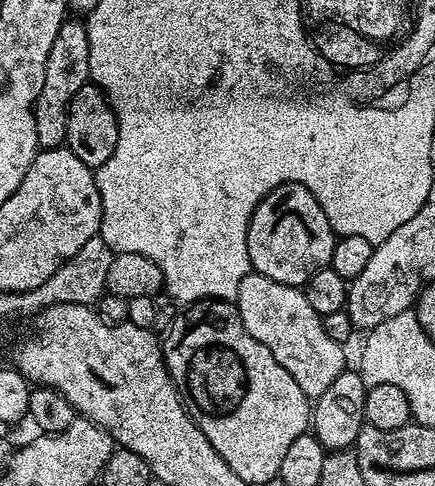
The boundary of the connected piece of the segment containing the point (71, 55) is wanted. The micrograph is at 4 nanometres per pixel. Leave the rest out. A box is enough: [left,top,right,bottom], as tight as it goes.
[34,18,90,149]

